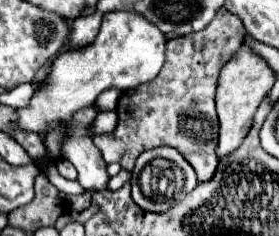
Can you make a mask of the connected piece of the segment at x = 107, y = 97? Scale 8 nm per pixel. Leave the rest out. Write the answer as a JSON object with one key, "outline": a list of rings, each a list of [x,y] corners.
{"outline":[[[105,90],[97,100],[95,100],[95,108],[99,108],[99,112],[107,112],[107,110],[115,110],[117,100],[119,100],[119,90]]]}

